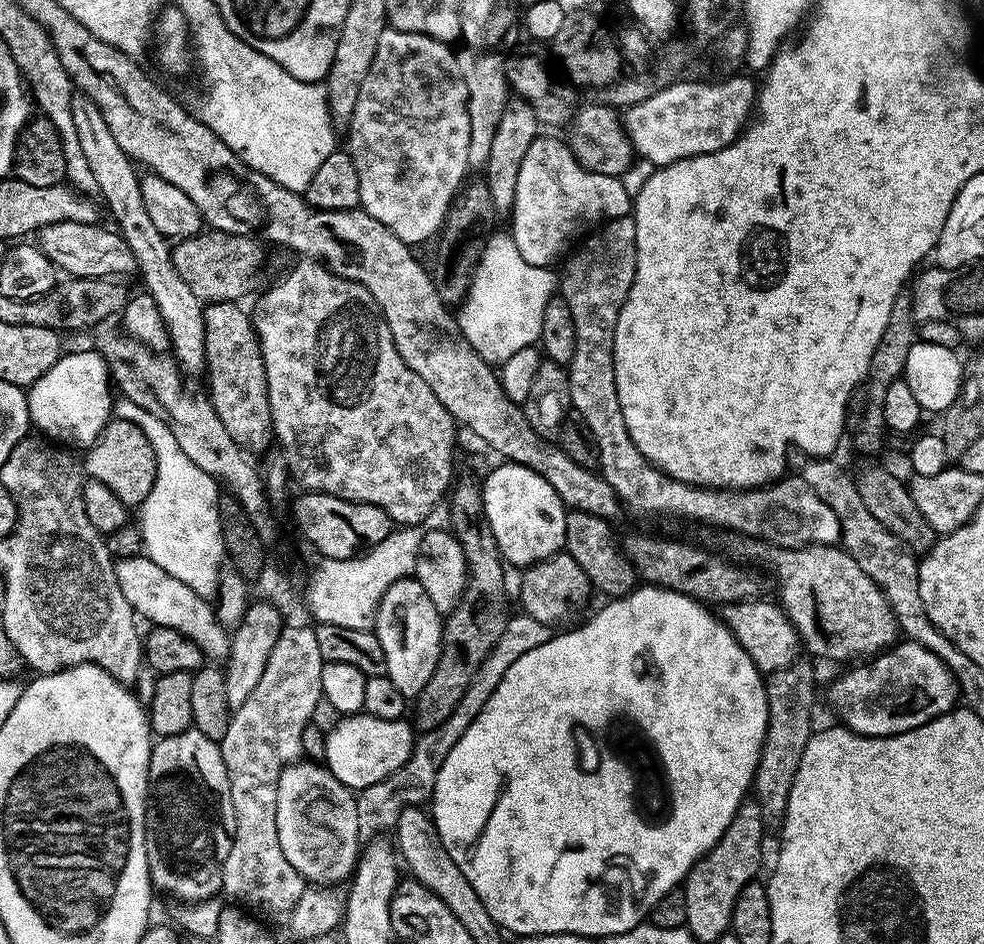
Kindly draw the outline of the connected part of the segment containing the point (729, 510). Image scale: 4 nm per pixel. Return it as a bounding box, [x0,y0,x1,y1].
[558,215,840,548]

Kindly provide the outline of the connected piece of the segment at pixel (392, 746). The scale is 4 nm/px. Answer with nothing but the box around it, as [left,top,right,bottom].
[323,714,416,790]

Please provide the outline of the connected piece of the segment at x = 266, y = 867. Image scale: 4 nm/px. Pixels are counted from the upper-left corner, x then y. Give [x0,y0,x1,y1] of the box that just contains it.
[218,627,325,921]

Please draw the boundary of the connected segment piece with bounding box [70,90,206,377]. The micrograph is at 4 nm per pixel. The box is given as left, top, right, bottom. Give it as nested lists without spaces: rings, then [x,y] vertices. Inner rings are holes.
[[[73,91],[70,114],[74,117],[74,130],[78,130],[78,142],[82,145],[82,154],[86,154],[86,162],[90,166],[90,171],[94,173],[99,199],[101,201],[104,199],[108,203],[108,208],[116,219],[115,227],[130,246],[130,250],[134,250],[138,274],[144,278],[143,287],[152,295],[154,302],[158,302],[158,310],[162,310],[162,320],[166,322],[171,355],[189,377],[196,376],[199,372],[201,375],[205,371],[205,305],[194,296],[190,286],[182,282],[182,274],[174,270],[169,237],[163,236],[158,226],[150,222],[150,214],[146,214],[140,190],[141,173],[136,172],[137,165],[122,150],[122,146],[118,146],[114,134],[110,134],[110,126],[106,126],[106,118],[102,110],[98,110],[94,98],[90,98],[82,91]]]

